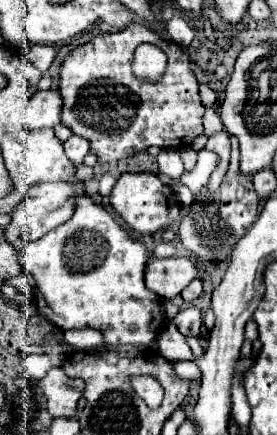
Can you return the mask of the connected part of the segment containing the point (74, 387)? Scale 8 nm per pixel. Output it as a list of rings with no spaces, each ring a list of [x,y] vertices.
[[[51,368],[39,386],[47,396],[49,414],[53,418],[77,416],[77,402],[85,390],[85,382],[81,378],[69,378],[65,372],[61,372],[61,368]]]

